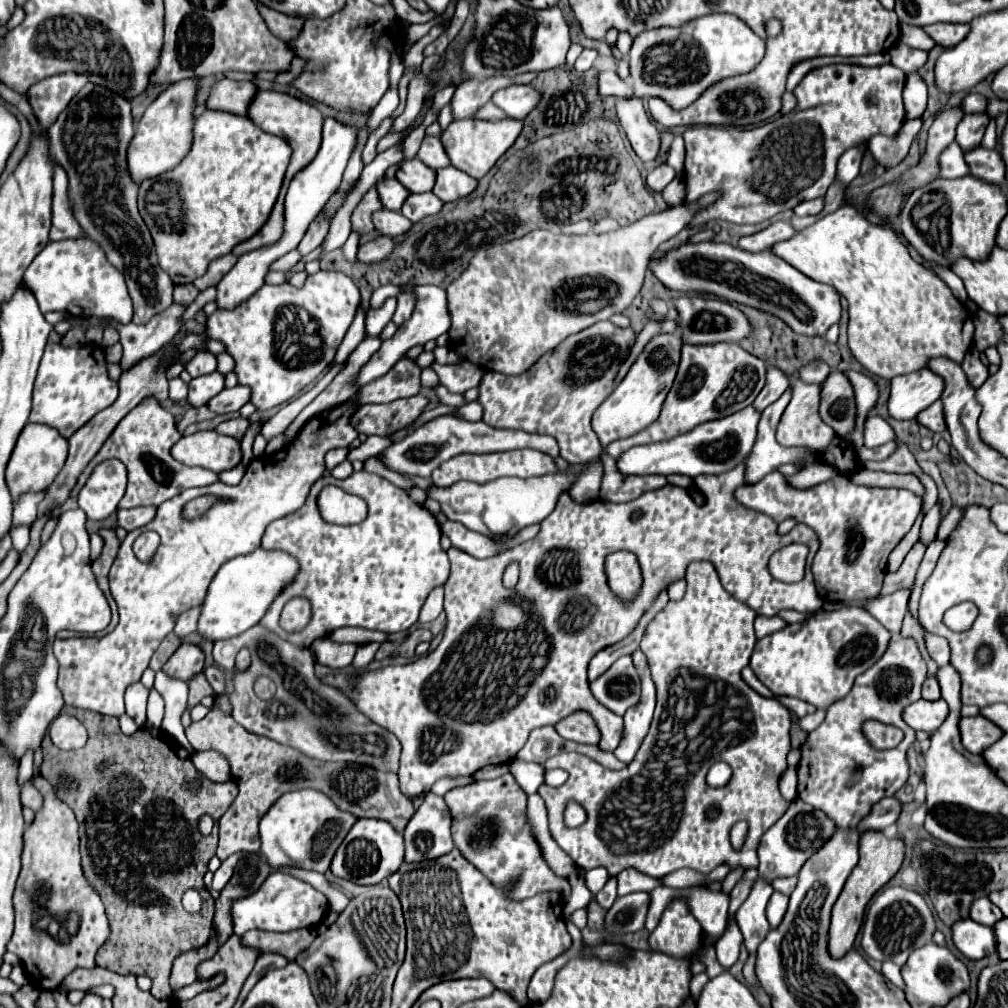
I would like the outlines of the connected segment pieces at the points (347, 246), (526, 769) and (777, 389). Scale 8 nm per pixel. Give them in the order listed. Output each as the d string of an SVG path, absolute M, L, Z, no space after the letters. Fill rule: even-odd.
M351 232L346 243L342 247L343 254L349 261L355 261L359 246L359 236L356 232Z
M514 759L512 761L512 775L514 779L518 781L518 785L528 793L536 793L538 787L544 783L544 765L540 763L526 763L526 761L520 761L520 759Z
M768 367L766 385L764 385L764 389L760 391L760 395L756 397L754 407L756 407L758 411L764 411L764 407L768 407L770 403L774 403L774 401L784 393L784 389L788 387L788 383L790 383L790 379L788 379L788 375L786 375L782 369L778 369L778 367Z

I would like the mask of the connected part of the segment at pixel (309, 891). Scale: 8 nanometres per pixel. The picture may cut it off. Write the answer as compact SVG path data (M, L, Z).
M272 871L270 877L262 883L262 887L256 893L252 893L232 905L234 933L244 935L254 929L278 931L278 933L296 931L296 929L316 929L318 925L322 925L328 911L330 911L330 905L328 905L328 899L324 893L320 893L310 883L304 883L292 875Z

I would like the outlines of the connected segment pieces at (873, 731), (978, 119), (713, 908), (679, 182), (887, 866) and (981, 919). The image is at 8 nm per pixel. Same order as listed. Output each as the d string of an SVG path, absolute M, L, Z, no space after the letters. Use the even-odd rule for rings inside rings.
M866 721L862 725L862 731L864 731L866 739L870 741L870 745L876 747L876 749L892 749L904 737L904 733L898 727L884 725L884 723L878 723L878 721Z
M966 115L956 129L956 143L962 147L962 151L972 151L980 147L980 141L984 137L984 129L988 125L988 115Z
M688 889L688 907L694 911L704 933L716 939L726 929L730 897L726 893L712 893L708 889Z
M676 177L664 191L662 191L662 197L668 205L680 205L682 199L684 199L684 179L682 177Z
M882 831L860 833L860 861L854 867L852 875L848 877L844 891L840 893L840 899L836 901L836 907L832 909L832 927L830 927L830 941L828 941L828 949L832 949L832 955L840 957L852 949L854 939L862 927L862 917L864 917L868 901L874 897L874 893L880 887L884 887L898 873L904 861L904 851L906 851L906 845L904 845L904 839L900 837L888 839Z
M984 897L984 899L976 899L976 903L972 903L970 919L974 919L980 925L994 927L1000 919L1004 919L1004 915L1002 915L1002 911L990 899Z

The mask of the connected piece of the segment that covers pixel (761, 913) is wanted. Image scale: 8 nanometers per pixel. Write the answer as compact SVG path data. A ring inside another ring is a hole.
M756 879L748 899L742 903L742 907L736 911L738 913L738 925L744 935L744 945L748 953L756 953L758 945L770 931L770 923L766 921L766 903L772 895L772 885Z

